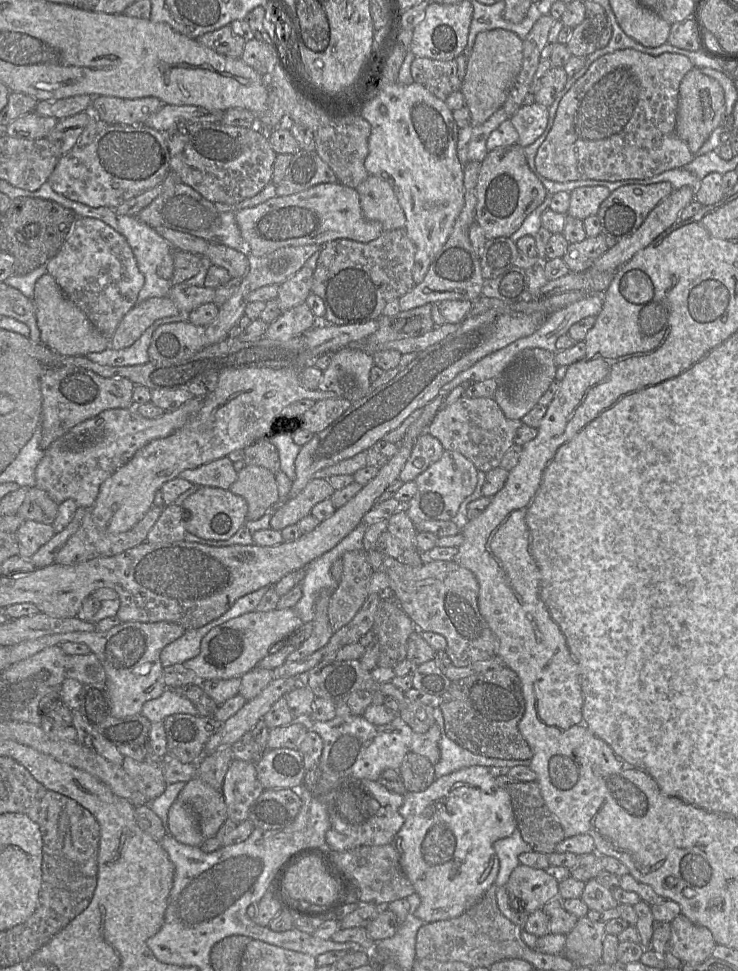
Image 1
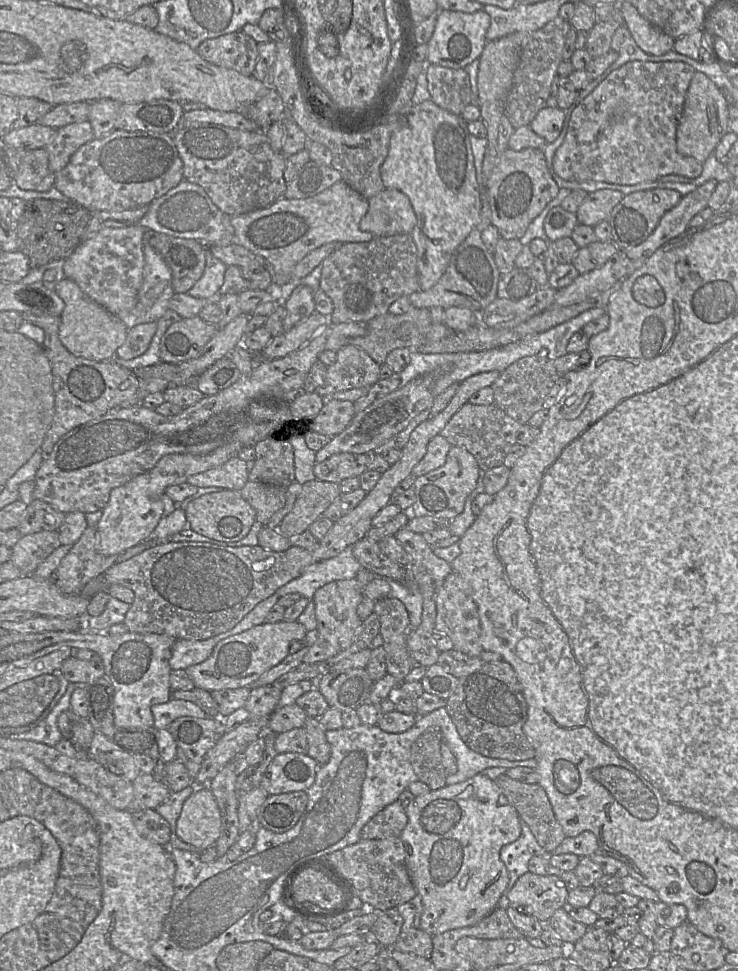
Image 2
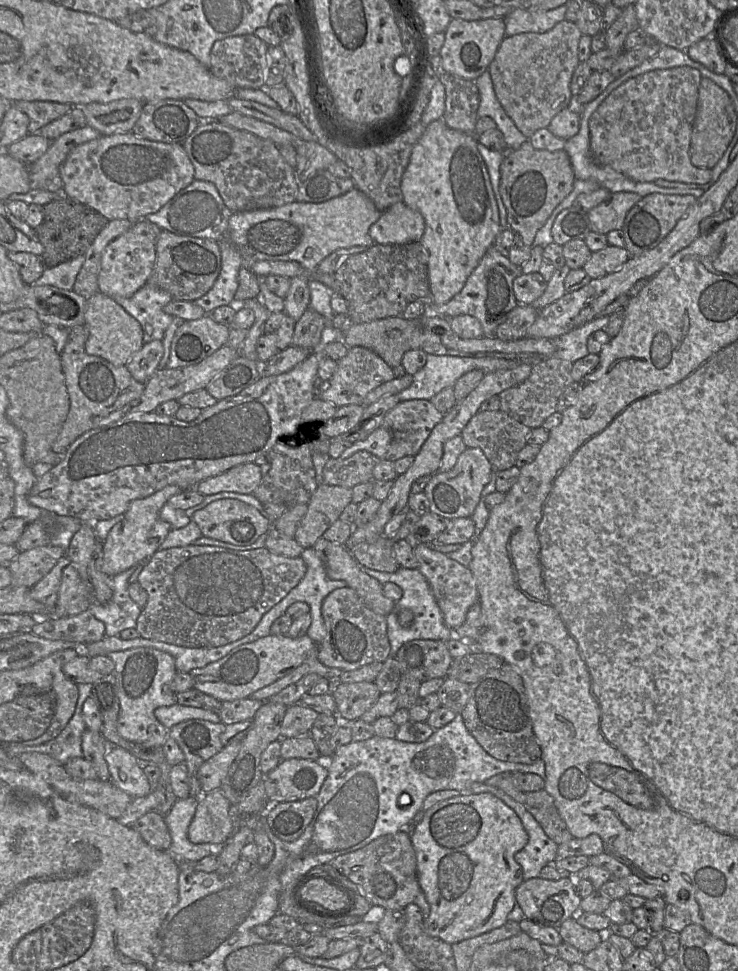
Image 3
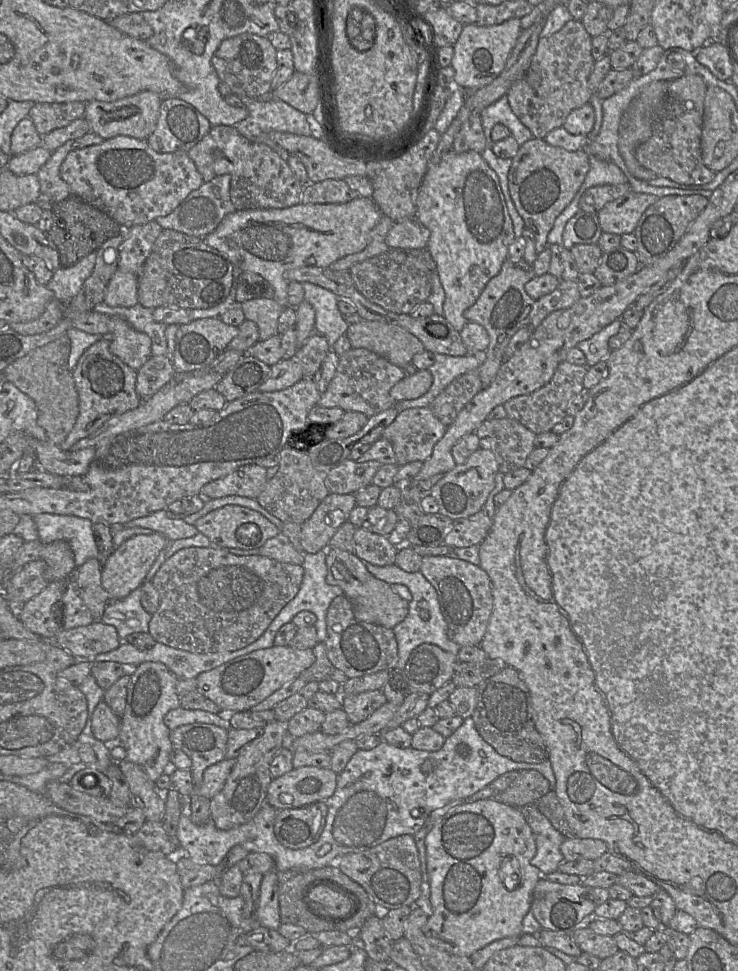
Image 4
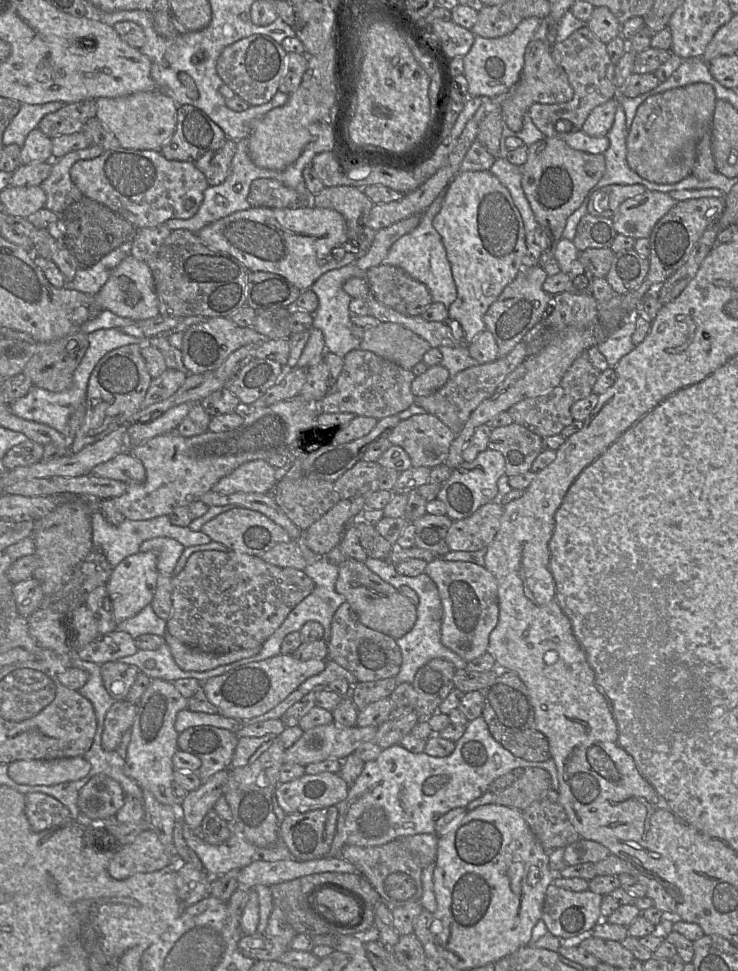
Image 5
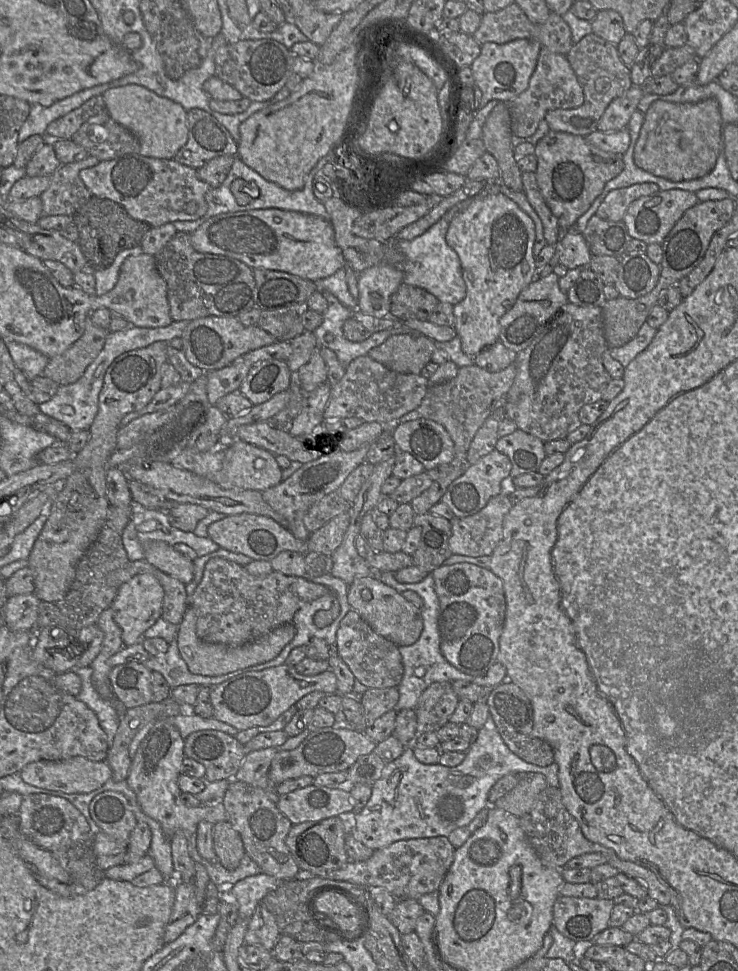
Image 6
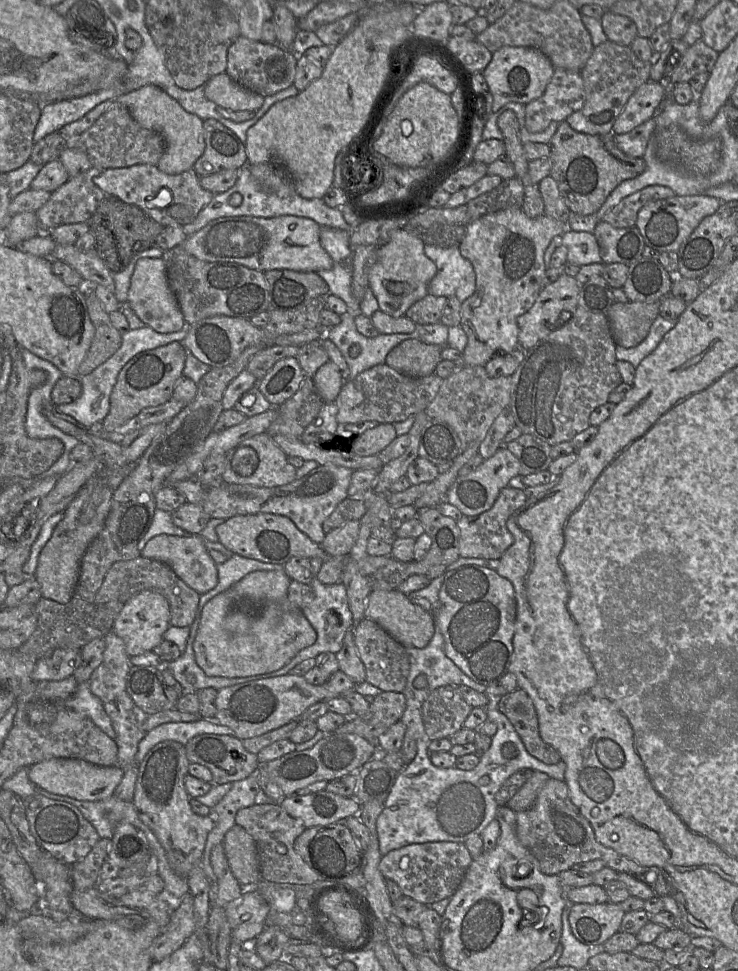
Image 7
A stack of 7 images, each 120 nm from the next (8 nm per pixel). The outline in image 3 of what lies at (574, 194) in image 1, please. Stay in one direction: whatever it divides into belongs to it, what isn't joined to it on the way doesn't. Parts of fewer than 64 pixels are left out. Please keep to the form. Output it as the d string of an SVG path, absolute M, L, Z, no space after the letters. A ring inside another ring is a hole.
M633 192L612 193L606 201L587 212L590 231L606 235L621 230L627 213L641 198Z

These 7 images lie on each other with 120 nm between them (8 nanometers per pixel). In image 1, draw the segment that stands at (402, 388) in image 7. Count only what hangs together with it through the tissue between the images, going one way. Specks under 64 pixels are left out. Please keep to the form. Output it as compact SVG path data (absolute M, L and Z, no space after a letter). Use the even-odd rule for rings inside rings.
M349 347L334 352L318 390L333 391L351 402L364 397L369 393L370 371L375 365L372 355Z

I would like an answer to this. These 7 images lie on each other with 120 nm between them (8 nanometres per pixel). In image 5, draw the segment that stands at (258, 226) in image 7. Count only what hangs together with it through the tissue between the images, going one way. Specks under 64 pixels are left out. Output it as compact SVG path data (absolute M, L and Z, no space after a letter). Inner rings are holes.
M315 206L251 207L208 224L197 235L207 247L232 255L249 271L278 274L301 291L324 273L355 263L366 254L349 242L347 224L339 212Z

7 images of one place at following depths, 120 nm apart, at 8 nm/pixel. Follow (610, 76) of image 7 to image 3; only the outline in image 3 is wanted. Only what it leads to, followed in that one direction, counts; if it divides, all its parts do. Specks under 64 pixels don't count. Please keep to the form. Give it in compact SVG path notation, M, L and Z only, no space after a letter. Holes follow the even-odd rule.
M563 20L545 33L521 33L505 37L500 43L488 71L498 101L516 127L527 138L537 130L547 128L554 116L570 105L573 98L570 82L574 70L580 63L578 46L581 36L582 33L575 22Z

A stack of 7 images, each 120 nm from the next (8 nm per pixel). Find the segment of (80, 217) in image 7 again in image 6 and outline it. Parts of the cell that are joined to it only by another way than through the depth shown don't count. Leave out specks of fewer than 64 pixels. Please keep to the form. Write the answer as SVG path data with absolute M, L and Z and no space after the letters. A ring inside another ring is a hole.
M88 156L79 162L60 165L50 176L50 184L40 198L43 216L73 216L93 195L80 178L80 171L100 161Z

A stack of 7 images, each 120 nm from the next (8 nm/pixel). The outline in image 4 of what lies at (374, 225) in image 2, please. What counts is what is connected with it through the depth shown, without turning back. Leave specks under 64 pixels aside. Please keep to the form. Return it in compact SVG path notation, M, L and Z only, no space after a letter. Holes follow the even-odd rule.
M416 219L394 221L386 236L390 249L424 250L429 241L430 231Z

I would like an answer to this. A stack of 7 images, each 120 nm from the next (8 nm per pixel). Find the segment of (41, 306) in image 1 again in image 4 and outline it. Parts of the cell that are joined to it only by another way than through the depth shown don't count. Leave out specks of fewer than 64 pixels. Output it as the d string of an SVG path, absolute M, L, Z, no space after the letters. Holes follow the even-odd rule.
M112 316L109 319L109 334L102 337L109 337L110 351L133 370L139 370L152 356L151 338L146 333L135 330L122 318Z

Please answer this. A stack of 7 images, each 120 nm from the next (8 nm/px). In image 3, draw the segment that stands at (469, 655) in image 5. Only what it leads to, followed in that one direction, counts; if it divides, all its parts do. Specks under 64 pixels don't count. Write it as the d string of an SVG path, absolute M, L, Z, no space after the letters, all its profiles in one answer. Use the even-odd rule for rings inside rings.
M414 543L418 570L425 576L442 611L446 626L454 631L462 626L470 608L479 600L478 588L469 567L431 549L427 544Z

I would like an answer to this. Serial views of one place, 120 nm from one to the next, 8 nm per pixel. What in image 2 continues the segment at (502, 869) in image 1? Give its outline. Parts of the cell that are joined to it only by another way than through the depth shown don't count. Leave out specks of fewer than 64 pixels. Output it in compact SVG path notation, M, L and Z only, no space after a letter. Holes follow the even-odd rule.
M521 821L520 837L501 848L500 858L504 862L508 873L509 883L507 891L515 884L517 879L529 871L529 860L538 855L550 855L539 845L528 825Z

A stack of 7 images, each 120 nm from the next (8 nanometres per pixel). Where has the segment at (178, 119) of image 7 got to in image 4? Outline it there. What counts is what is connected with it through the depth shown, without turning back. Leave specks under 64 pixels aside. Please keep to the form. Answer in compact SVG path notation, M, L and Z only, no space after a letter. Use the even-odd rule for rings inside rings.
M143 91L114 102L93 100L86 104L84 117L89 122L91 131L104 140L119 135L147 140L156 128L162 101L160 95L151 91Z

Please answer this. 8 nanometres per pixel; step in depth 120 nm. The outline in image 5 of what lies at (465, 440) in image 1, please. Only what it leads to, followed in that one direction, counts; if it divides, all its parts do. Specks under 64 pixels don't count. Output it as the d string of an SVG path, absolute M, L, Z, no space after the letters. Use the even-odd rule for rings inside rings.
M513 422L492 429L488 449L500 452L505 460L505 475L513 477L531 469L542 451L542 438Z

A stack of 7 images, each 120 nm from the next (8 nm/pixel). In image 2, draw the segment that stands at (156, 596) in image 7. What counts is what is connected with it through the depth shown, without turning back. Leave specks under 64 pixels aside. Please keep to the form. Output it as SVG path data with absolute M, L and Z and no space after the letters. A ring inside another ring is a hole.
M221 446L206 455L168 454L163 456L151 470L114 488L96 526L97 550L104 555L116 555L146 541L165 516L162 496L169 486L187 483L189 476L222 465L242 449L239 446Z

